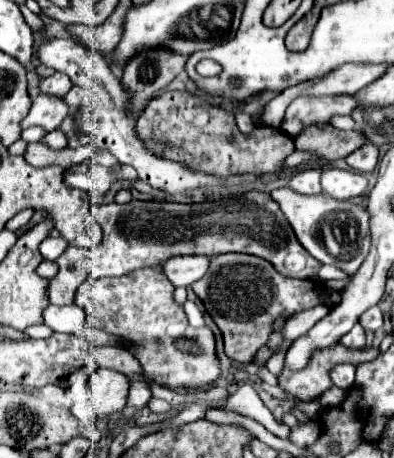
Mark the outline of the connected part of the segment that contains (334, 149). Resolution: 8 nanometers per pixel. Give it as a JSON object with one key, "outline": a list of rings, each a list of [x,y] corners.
{"outline":[[[311,125],[303,129],[295,137],[295,149],[297,151],[307,151],[317,159],[343,159],[355,149],[359,149],[365,143],[361,133],[353,131],[339,131],[331,125]]]}

